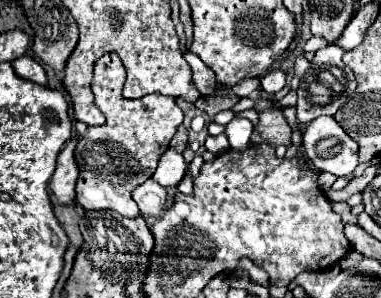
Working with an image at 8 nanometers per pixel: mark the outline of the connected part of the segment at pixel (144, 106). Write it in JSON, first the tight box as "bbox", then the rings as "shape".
{"bbox":[76,54,182,218],"shape":[[[104,54],[96,66],[94,66],[94,80],[92,80],[92,92],[96,94],[96,104],[106,116],[104,126],[92,126],[88,128],[88,134],[78,140],[76,146],[76,162],[80,168],[80,178],[76,184],[76,200],[86,210],[102,210],[112,208],[120,212],[126,218],[134,218],[140,214],[138,204],[132,200],[132,190],[152,178],[160,156],[168,150],[172,136],[176,134],[176,128],[182,124],[182,110],[176,106],[176,100],[172,96],[164,94],[148,94],[140,100],[126,100],[122,96],[124,86],[124,66],[116,54]]]}

